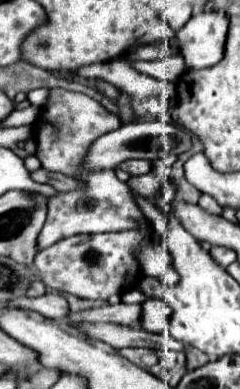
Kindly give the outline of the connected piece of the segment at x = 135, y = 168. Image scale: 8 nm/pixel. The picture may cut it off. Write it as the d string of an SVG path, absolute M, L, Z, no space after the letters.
M131 160L131 162L121 162L119 164L121 170L129 172L131 176L137 176L137 174L147 174L151 170L151 162L143 162L143 160Z

